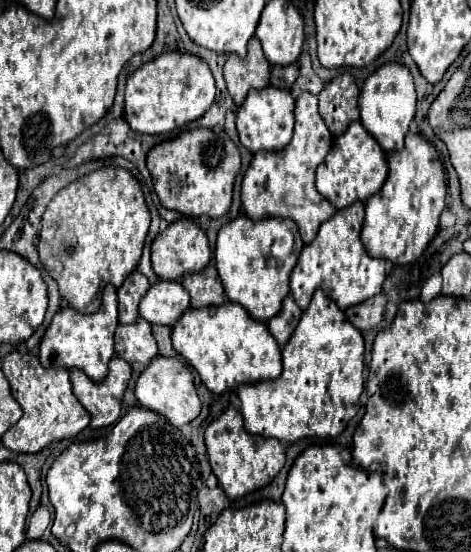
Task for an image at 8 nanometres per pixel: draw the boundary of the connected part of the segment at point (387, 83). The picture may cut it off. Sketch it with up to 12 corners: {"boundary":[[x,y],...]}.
{"boundary":[[408,67],[364,81],[360,123],[386,153],[404,149],[416,91]]}

